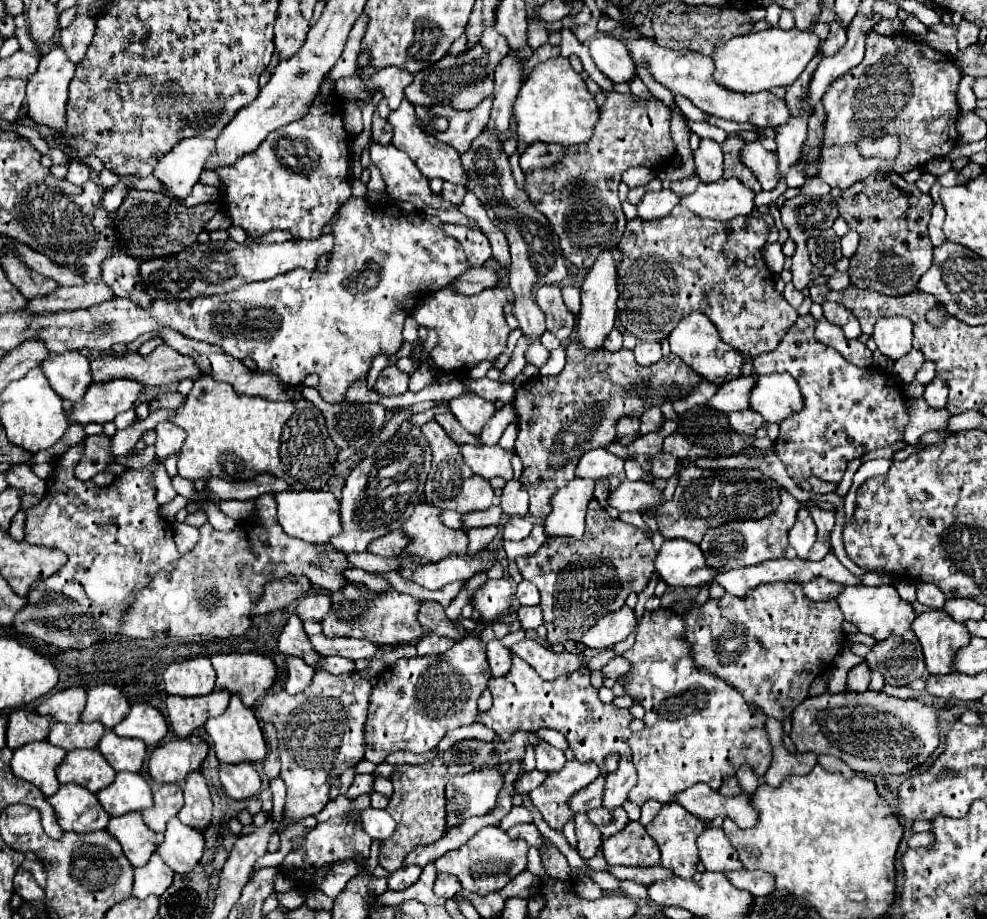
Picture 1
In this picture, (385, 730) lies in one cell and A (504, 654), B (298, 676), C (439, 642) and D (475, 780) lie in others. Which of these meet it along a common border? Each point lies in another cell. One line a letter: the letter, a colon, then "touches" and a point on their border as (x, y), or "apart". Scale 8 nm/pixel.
A: touches (488, 660)
B: apart
C: touches (437, 653)
D: apart

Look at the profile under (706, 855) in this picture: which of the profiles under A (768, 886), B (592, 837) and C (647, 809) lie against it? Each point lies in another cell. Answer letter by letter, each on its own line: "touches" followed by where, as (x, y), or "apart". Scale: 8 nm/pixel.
A: touches (734, 870)
B: apart
C: apart

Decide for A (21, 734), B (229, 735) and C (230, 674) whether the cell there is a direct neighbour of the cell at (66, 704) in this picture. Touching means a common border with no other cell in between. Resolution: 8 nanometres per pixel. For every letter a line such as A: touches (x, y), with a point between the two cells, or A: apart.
A: touches (46, 714)
B: apart
C: apart

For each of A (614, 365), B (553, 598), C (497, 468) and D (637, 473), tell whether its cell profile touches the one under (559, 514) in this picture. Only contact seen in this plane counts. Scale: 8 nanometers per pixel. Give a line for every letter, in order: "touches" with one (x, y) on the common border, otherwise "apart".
A: touches (552, 498)
B: touches (584, 530)
C: apart
D: apart

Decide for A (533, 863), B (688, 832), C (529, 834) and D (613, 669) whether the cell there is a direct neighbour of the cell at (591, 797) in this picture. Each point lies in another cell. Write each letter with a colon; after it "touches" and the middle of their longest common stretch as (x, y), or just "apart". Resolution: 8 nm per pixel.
A: apart
B: apart
C: apart
D: apart

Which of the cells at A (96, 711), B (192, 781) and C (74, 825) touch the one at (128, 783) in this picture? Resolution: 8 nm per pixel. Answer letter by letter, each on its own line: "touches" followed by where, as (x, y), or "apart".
A: apart
B: apart
C: touches (102, 805)

